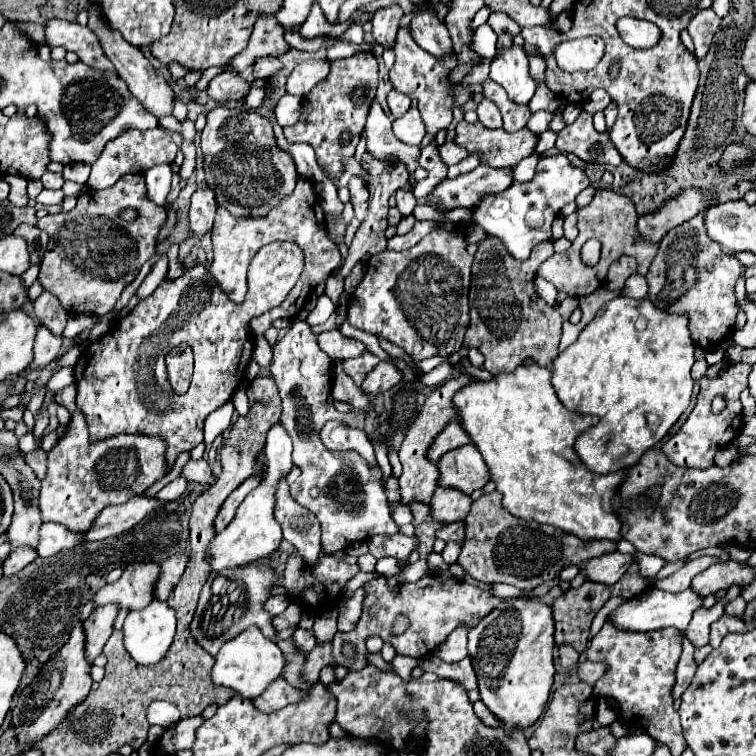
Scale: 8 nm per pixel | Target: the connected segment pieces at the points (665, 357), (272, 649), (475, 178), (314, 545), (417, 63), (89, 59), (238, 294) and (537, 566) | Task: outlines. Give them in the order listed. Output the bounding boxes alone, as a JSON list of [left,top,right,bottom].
[[552,297,694,473],[212,625,286,699],[418,165,514,209],[276,481,320,561],[390,27,456,135],[44,19,114,71],[210,177,342,335],[458,493,616,591]]

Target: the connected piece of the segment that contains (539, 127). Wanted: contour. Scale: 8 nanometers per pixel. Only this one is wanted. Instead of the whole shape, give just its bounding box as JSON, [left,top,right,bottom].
[526,111,552,135]

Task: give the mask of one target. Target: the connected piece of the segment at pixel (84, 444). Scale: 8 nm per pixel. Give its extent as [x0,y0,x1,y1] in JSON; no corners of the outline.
[40,383,168,531]

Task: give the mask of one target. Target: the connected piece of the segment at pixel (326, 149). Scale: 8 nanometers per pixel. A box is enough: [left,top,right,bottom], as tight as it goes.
[284,51,378,181]

